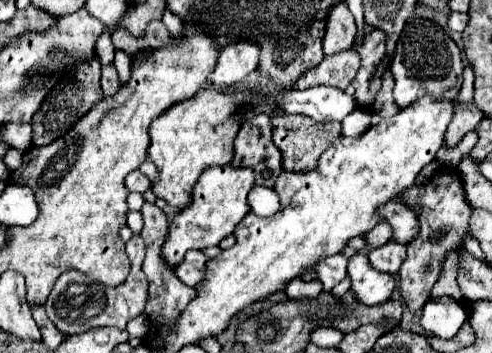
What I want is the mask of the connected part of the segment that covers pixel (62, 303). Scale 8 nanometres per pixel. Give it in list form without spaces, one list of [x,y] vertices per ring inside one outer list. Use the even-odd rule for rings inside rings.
[[[137,234],[131,236],[131,240],[127,242],[127,256],[131,260],[131,272],[129,272],[127,280],[115,288],[97,284],[95,280],[89,280],[89,276],[85,276],[83,272],[73,270],[73,268],[63,272],[57,278],[57,282],[49,294],[49,300],[45,302],[45,308],[47,308],[47,312],[51,312],[49,318],[63,334],[81,334],[81,332],[87,332],[97,326],[115,326],[119,330],[125,330],[127,322],[143,312],[145,300],[147,300],[147,278],[141,270],[141,264],[145,258],[145,246],[143,246],[141,236],[137,236]]]

